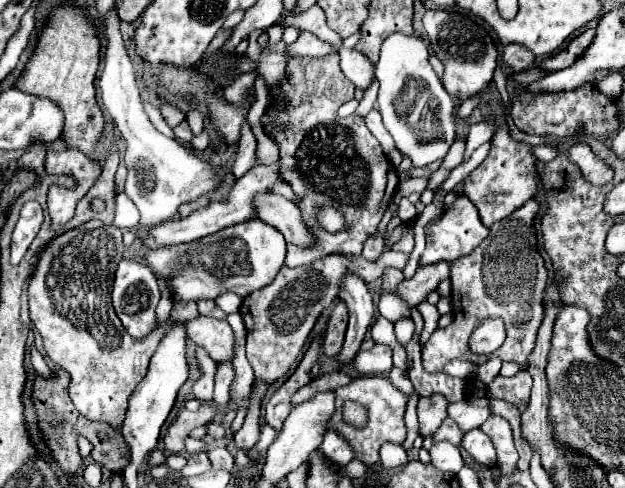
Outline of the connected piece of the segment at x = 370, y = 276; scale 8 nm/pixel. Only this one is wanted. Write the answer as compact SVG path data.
M387 250L377 262L369 262L363 256L329 254L307 266L283 266L271 284L251 292L241 302L241 314L247 326L246 357L253 368L255 379L271 386L289 372L289 368L301 354L315 322L319 320L323 310L337 298L341 280L347 272L359 276L365 282L375 282L389 266L403 270L407 260L409 256Z

